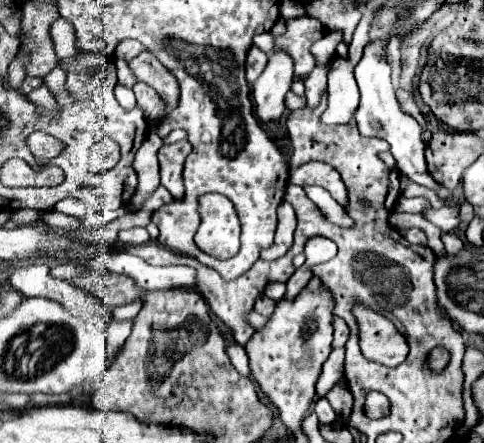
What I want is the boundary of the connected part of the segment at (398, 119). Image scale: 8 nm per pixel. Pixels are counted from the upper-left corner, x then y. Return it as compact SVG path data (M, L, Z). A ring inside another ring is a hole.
M392 29L384 31L380 37L374 37L374 41L370 41L364 47L364 55L354 69L358 87L360 87L360 95L362 95L360 107L358 107L358 113L356 113L356 125L358 125L362 135L378 137L378 139L384 139L384 141L390 143L390 151L392 151L392 157L396 159L396 169L400 171L400 175L404 175L404 177L420 183L420 185L426 185L428 189L435 191L446 204L449 204L448 199L451 194L448 189L436 183L428 173L420 125L410 115L400 111L400 105L394 97L394 87L392 87L392 79L390 79L392 67L386 59L386 55L388 55L386 47L388 47L390 39L394 39Z

